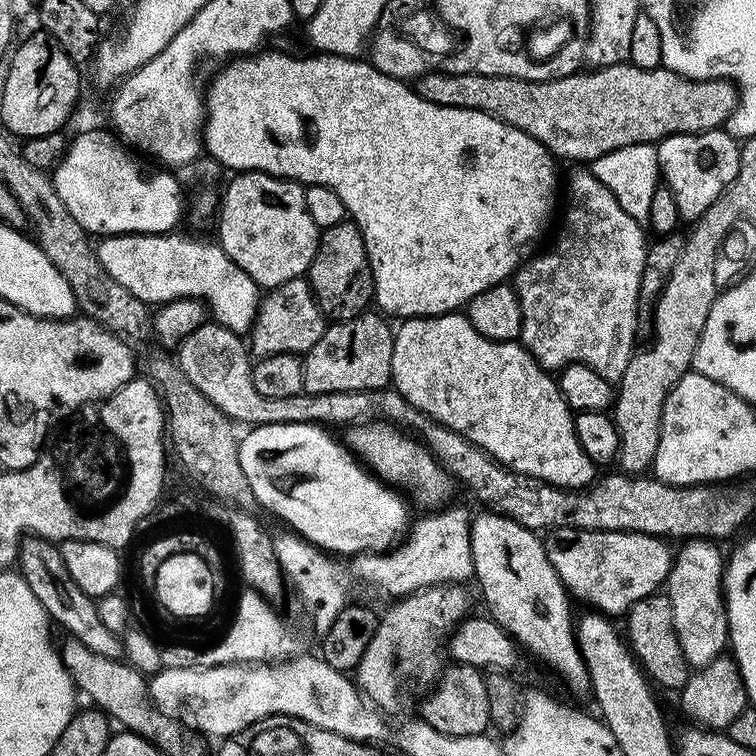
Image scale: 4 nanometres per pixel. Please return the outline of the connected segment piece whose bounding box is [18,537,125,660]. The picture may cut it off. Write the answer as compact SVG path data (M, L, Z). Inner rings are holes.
M27 537L22 540L18 570L53 623L58 626L60 624L73 639L82 642L92 653L102 654L111 660L125 657L123 639L108 629L97 612L97 603L75 583L65 568L59 549L51 541L40 537ZM58 574L60 574L60 584L56 580Z

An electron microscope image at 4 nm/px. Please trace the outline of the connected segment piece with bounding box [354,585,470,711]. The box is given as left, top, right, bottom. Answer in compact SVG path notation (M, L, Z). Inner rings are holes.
M461 585L421 588L399 597L385 613L381 613L377 630L354 671L360 692L375 707L383 711L394 710L401 704L404 685L410 680L430 686L442 676L446 654L440 650L440 644L445 643L445 636L453 633L470 612L470 600L465 590Z

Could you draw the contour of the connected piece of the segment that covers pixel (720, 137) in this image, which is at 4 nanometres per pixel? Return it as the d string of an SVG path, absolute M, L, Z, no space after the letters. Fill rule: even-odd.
M715 128L709 132L698 134L674 134L665 136L655 145L657 164L660 167L659 179L663 187L674 194L674 202L678 202L678 214L681 221L695 222L699 220L729 186L736 181L740 165L741 145L727 132Z

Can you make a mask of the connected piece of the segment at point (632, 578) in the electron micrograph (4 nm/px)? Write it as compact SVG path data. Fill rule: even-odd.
M560 527L543 537L546 558L569 595L610 617L625 615L634 602L653 595L667 581L674 548L667 539L640 532L609 532Z

